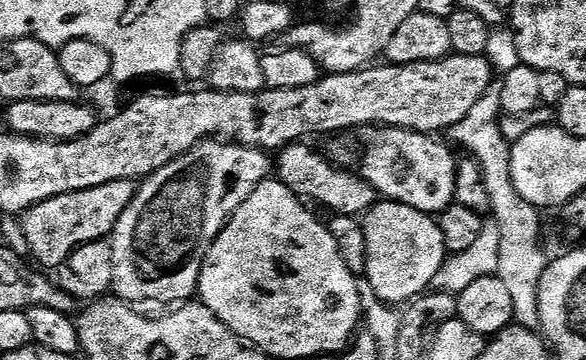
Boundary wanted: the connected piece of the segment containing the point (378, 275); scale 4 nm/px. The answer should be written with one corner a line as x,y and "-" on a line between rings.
389,201
377,202
376,206
363,216
362,222
364,247
368,250
368,283
376,290
373,291
375,298
389,305
404,305
425,294
433,286
436,274
446,258
439,222
418,209

